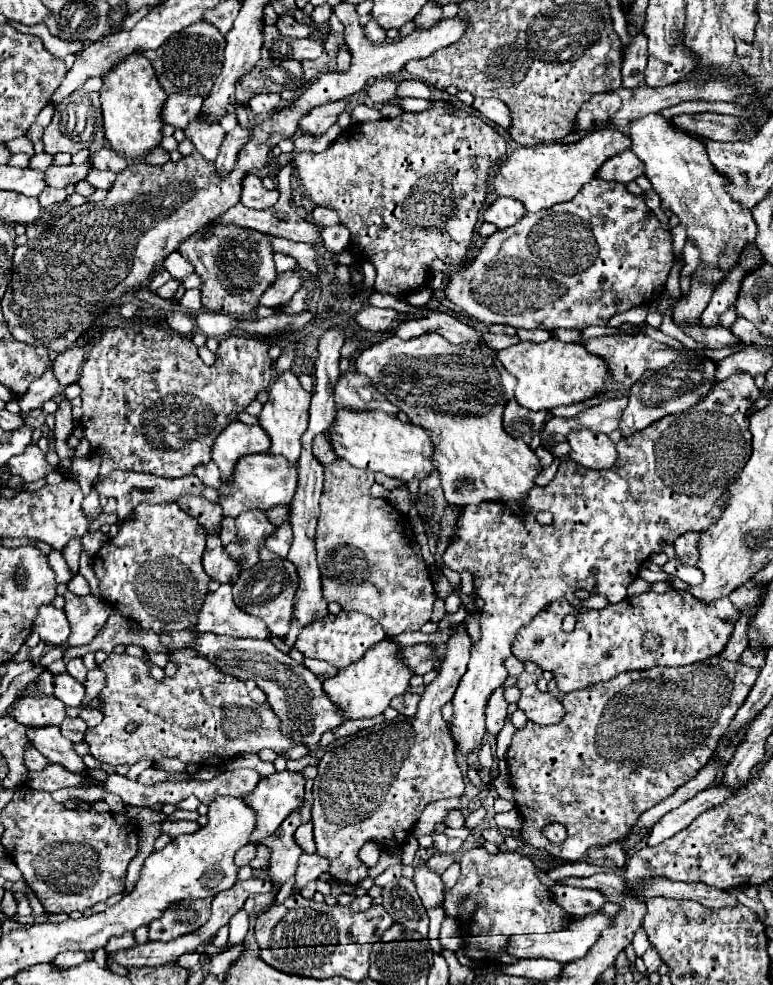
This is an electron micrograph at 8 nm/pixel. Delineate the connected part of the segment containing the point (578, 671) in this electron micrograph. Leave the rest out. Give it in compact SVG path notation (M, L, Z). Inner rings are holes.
M667 590L663 594L645 592L641 594L641 600L633 602L633 598L629 598L617 604L609 604L603 610L593 610L593 608L579 610L563 598L563 600L555 600L555 604L547 608L547 612L541 612L539 616L535 616L535 620L527 628L523 628L523 632L519 632L519 640L515 640L513 656L517 656L521 662L533 662L541 670L553 672L553 678L557 680L557 688L561 692L571 692L571 690L585 688L587 684L609 680L617 676L619 672L647 670L655 666L683 666L683 664L693 664L709 656L715 656L727 646L739 616L741 616L739 608L735 608L729 598L719 598L711 604L705 604L701 600L695 600L695 596L691 596L689 592L681 592L681 590ZM567 614L575 614L577 618L575 630L571 634L563 632L561 628L561 620ZM645 632L653 632L661 638L655 650L647 650L643 646Z

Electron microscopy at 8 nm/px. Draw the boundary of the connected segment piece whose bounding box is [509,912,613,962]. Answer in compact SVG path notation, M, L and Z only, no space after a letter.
M595 914L595 916L583 916L583 918L575 918L571 922L571 928L563 930L563 932L549 932L549 934L521 934L521 936L511 936L509 944L511 944L511 952L515 952L515 956L519 958L547 958L547 960L559 960L559 962L573 962L579 960L583 956L587 956L591 952L591 948L595 946L599 934L603 928L609 928L613 924L611 916L607 914Z

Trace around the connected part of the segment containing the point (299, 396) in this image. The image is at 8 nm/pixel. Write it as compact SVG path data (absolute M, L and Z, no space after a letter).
M287 370L277 380L269 386L269 400L263 404L263 410L259 414L259 426L267 430L271 436L271 454L281 454L291 464L299 460L301 454L301 436L307 430L307 418L309 418L309 404L311 404L311 394L305 392L297 380L297 374Z

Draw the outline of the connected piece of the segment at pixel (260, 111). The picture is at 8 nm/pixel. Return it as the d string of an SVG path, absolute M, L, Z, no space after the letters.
M259 94L259 96L253 96L253 100L249 102L249 108L255 116L267 116L279 106L279 102L281 102L279 94Z

